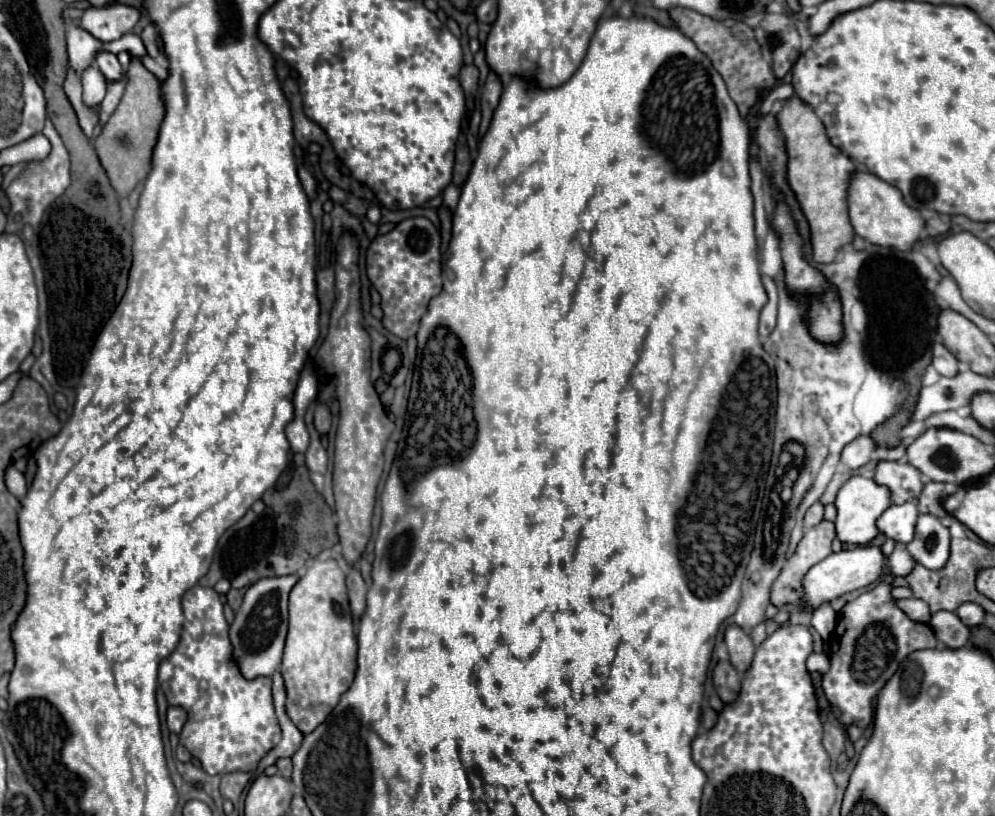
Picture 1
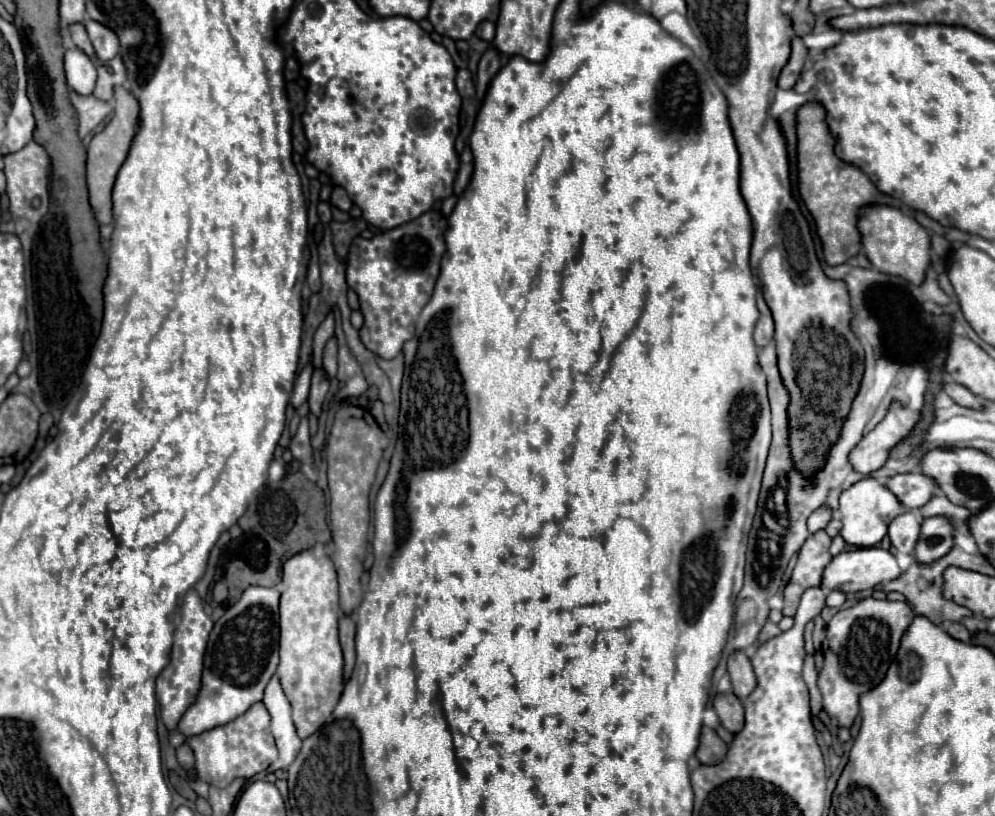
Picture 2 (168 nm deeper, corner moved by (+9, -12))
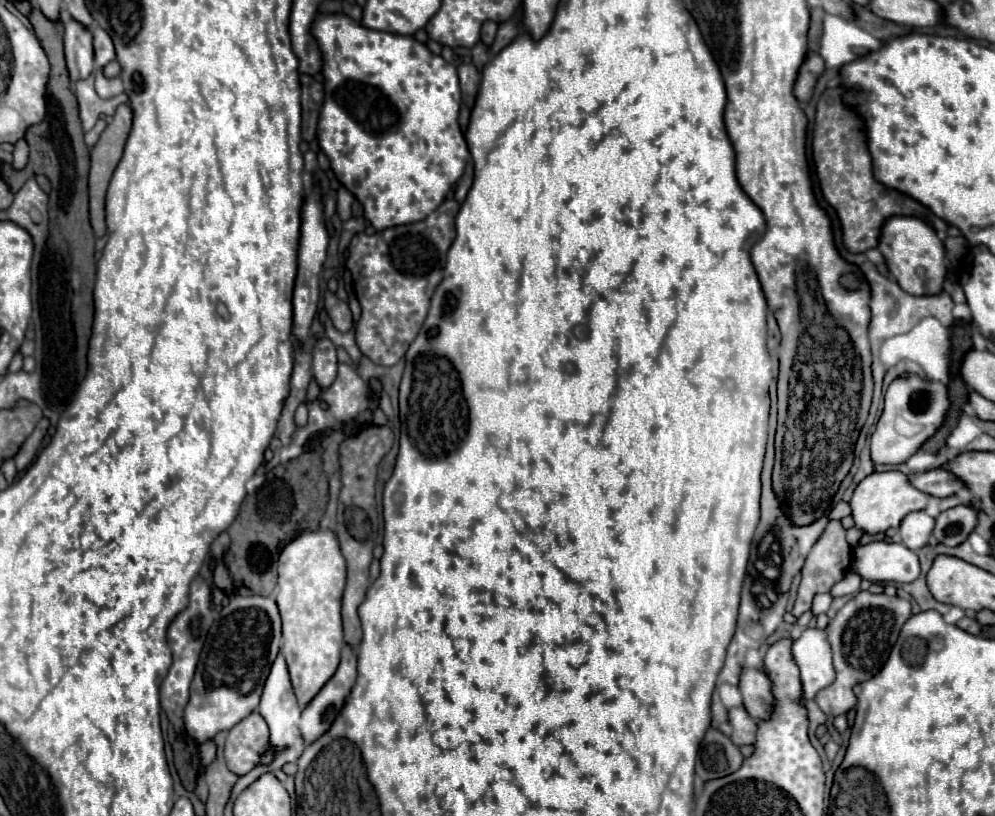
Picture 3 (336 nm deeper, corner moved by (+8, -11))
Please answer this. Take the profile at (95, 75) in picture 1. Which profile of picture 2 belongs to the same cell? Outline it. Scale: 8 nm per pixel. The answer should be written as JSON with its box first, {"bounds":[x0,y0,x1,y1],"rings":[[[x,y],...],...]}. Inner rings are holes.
{"bounds":[64,47,96,95],"rings":[[[76,47],[66,49],[64,57],[64,69],[66,69],[66,81],[68,87],[80,95],[92,95],[96,85],[96,65],[84,57]]]}

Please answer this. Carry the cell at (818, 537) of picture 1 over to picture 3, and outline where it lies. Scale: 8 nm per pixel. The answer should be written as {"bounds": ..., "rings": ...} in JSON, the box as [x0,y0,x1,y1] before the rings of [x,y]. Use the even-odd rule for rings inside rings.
{"bounds":[793,520,853,616],"rings":[[[831,520],[827,524],[823,536],[817,540],[813,550],[809,552],[809,556],[805,560],[805,566],[801,570],[801,584],[799,584],[799,594],[797,594],[797,600],[795,600],[795,606],[793,606],[793,616],[801,616],[803,612],[807,612],[811,608],[811,604],[813,604],[815,594],[829,592],[831,586],[837,584],[847,574],[847,568],[851,566],[849,558],[853,562],[853,548],[847,544],[845,528],[841,526],[839,520]],[[833,562],[835,562],[835,582],[833,582]]]}

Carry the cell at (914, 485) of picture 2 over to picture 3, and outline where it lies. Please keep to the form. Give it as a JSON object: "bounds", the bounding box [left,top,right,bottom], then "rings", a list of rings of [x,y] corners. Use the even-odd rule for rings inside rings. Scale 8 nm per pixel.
{"bounds":[911,468,965,498],"rings":[[[935,468],[935,470],[927,470],[927,472],[921,472],[921,474],[915,474],[915,476],[911,476],[911,484],[917,490],[929,492],[931,496],[937,496],[937,498],[953,496],[961,488],[965,488],[963,480],[959,480],[955,474],[951,474],[945,468]]]}

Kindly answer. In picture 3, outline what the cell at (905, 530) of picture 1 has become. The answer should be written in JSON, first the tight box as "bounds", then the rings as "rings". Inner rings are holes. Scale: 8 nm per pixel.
{"bounds":[899,512,935,550],"rings":[[[911,512],[909,516],[905,516],[905,520],[899,526],[899,534],[901,534],[901,542],[911,548],[911,550],[919,550],[923,548],[929,538],[931,532],[935,528],[935,518],[925,514],[925,512]]]}

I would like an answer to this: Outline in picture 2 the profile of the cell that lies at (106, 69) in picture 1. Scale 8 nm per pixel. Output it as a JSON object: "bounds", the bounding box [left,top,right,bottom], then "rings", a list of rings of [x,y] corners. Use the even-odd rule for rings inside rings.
{"bounds":[70,23,100,65],"rings":[[[82,23],[80,25],[72,25],[72,29],[70,29],[70,41],[72,41],[72,45],[76,49],[80,49],[82,53],[86,53],[96,65],[100,65],[100,59],[96,57],[94,49],[92,49],[92,43],[88,41],[88,35],[84,33],[84,25]]]}

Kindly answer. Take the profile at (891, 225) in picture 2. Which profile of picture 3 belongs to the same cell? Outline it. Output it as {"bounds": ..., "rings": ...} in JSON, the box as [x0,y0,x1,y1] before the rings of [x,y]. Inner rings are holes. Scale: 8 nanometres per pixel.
{"bounds":[877,216,947,296],"rings":[[[893,216],[885,222],[877,248],[883,252],[887,266],[889,266],[889,272],[897,278],[899,286],[905,292],[909,292],[913,296],[941,294],[943,280],[947,274],[945,248],[929,224],[925,224],[919,218]]]}

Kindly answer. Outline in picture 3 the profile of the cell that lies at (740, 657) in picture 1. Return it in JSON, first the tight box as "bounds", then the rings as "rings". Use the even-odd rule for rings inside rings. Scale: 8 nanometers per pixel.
{"bounds":[739,668,773,720],"rings":[[[745,668],[741,672],[739,690],[743,694],[745,710],[755,720],[767,720],[773,712],[773,692],[771,692],[771,680],[765,672]]]}

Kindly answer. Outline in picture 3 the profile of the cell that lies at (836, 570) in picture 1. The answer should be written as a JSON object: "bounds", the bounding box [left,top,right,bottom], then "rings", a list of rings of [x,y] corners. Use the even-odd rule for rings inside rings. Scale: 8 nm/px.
{"bounds":[853,542,919,582],"rings":[[[871,542],[853,550],[853,570],[871,582],[913,582],[919,576],[919,558],[901,542]]]}

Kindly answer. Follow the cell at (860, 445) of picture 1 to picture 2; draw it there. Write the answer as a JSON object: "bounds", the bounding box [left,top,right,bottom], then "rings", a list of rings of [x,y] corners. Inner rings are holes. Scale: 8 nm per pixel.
{"bounds":[848,403,920,475],"rings":[[[892,403],[884,421],[866,433],[848,455],[852,469],[862,475],[870,475],[872,471],[880,469],[888,459],[890,449],[910,433],[918,417],[920,413],[912,413],[904,405]]]}

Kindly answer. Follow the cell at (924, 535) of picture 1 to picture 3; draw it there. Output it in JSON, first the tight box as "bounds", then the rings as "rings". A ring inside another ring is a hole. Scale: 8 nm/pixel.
{"bounds":[933,506,977,546],"rings":[[[955,506],[937,516],[933,538],[945,546],[961,544],[977,526],[977,510],[973,506]]]}

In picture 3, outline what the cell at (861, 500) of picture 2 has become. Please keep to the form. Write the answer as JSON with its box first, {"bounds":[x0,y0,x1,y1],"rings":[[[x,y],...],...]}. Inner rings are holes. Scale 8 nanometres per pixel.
{"bounds":[851,470,931,534],"rings":[[[897,470],[895,472],[873,472],[865,480],[861,480],[853,492],[851,508],[853,508],[855,526],[863,528],[867,534],[885,532],[887,528],[897,528],[909,512],[923,510],[929,500],[931,500],[931,494],[917,490],[911,484],[907,474],[897,472]]]}

